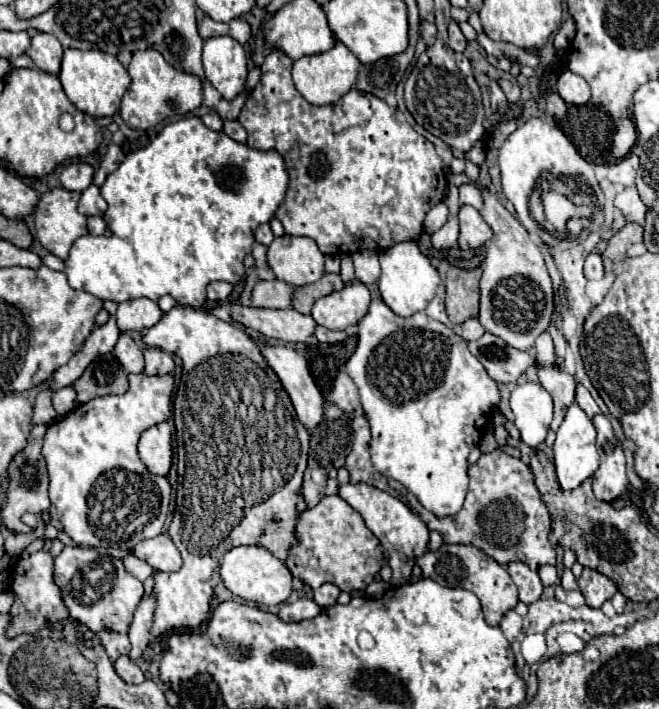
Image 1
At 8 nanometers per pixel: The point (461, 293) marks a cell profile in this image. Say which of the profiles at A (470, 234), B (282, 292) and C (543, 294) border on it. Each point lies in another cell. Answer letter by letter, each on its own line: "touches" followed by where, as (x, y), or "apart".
A: apart
B: apart
C: touches (479, 291)

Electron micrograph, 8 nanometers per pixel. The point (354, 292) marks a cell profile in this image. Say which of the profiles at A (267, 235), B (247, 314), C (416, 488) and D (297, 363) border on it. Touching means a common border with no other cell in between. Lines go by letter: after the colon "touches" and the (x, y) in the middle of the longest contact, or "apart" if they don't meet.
A: apart
B: touches (313, 319)
C: touches (368, 310)
D: apart

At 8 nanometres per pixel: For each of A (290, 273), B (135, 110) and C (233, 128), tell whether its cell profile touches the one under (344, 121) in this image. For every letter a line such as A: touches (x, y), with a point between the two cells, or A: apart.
A: touches (310, 238)
B: apart
C: touches (245, 129)

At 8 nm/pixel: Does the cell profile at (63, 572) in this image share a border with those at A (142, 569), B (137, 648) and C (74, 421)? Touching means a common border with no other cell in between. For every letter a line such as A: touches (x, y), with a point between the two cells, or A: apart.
A: touches (130, 572)
B: touches (133, 614)
C: touches (87, 546)

